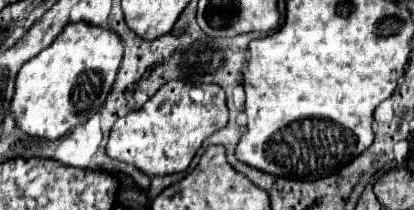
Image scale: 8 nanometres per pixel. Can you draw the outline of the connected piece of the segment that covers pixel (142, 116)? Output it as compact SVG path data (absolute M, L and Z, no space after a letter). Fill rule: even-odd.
M167 82L163 84L153 98L149 98L139 110L119 118L109 134L109 142L105 146L105 152L109 158L131 164L135 168L139 168L141 172L145 172L147 176L165 176L165 174L173 174L173 172L183 172L195 152L199 150L199 146L203 144L203 140L207 136L211 136L213 132L221 130L229 120L229 112L227 112L227 104L225 104L225 92L221 86L217 84L203 84L203 100L195 102L191 98L191 86L185 82Z

